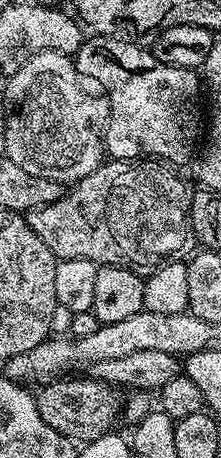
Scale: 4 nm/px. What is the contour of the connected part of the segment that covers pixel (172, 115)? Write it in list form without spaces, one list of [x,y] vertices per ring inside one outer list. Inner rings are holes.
[[[94,34],[92,38],[82,42],[75,62],[79,73],[95,77],[109,98],[109,124],[105,127],[103,140],[108,158],[113,161],[145,161],[148,155],[154,155],[157,158],[154,160],[165,161],[161,159],[192,156],[198,150],[197,134],[203,131],[203,83],[198,72],[187,67],[167,65],[156,59],[152,50],[136,43],[128,43],[110,35]]]

